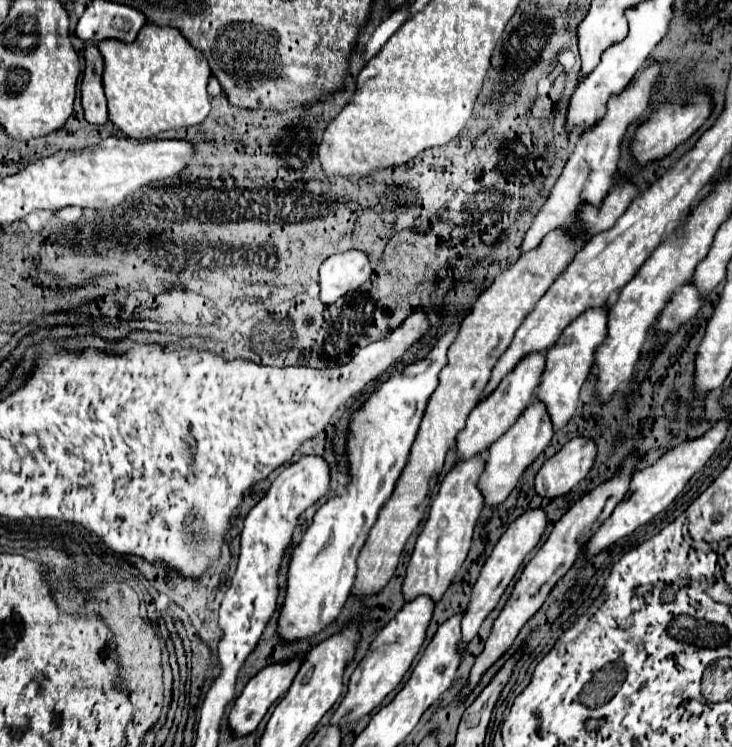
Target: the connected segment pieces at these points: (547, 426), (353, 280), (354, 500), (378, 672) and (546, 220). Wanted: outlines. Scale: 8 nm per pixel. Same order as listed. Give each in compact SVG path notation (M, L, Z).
M541 401L531 403L515 421L515 425L489 447L487 471L479 479L479 489L485 495L487 505L499 505L507 499L507 495L517 485L521 473L533 463L535 457L539 457L539 453L549 445L551 437L553 437L553 421L545 411L545 403Z
M349 249L343 253L335 253L321 265L319 285L321 285L321 301L333 303L347 291L357 289L371 277L371 263L365 251Z
M461 317L453 321L451 329L437 341L435 349L425 359L409 365L403 373L393 375L379 385L361 411L353 415L349 427L351 435L347 437L351 467L351 483L347 487L349 495L329 499L315 513L313 523L293 551L287 577L287 597L279 617L279 635L285 641L305 639L319 633L325 625L337 619L345 605L351 587L355 585L359 551L363 549L379 509L393 493L393 487L407 463L423 411L439 383L437 375L447 363L447 349L457 335L459 321Z
M419 595L413 601L405 603L401 611L395 615L395 619L391 619L385 625L385 629L371 643L367 655L359 661L357 669L353 671L349 679L349 691L331 719L333 725L341 725L343 731L353 729L355 721L359 721L365 713L371 713L401 683L403 675L409 671L415 655L419 653L419 647L425 641L425 633L431 623L433 609L435 609L435 601L427 595Z
M649 61L645 65L645 69L637 77L633 77L621 93L617 93L609 99L605 115L601 119L597 119L593 127L589 127L585 133L581 133L581 137L577 137L573 153L571 153L561 177L557 179L547 203L543 205L539 215L533 219L533 225L523 239L523 251L535 249L549 231L553 231L557 227L571 225L581 201L589 201L593 205L599 205L601 199L609 193L611 183L613 183L613 175L617 171L617 163L621 157L623 137L625 137L629 125L635 123L645 113L645 109L649 107L649 97L653 95L655 85L661 77L661 67L663 65L659 61L653 61L653 63Z

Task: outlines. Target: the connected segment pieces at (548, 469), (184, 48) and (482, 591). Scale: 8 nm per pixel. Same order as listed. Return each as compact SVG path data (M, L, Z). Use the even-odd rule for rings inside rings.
M573 437L559 453L545 461L535 477L535 489L541 497L559 497L569 493L587 477L597 457L595 441Z
M147 23L133 43L103 39L97 43L105 59L103 87L109 119L133 139L153 137L161 131L199 125L209 113L207 83L211 69L199 49L177 27Z
M529 509L525 511L521 517L517 517L509 527L507 531L501 535L501 539L497 541L493 553L489 555L489 559L485 561L483 569L481 569L481 575L473 587L473 595L471 595L471 601L467 605L467 613L461 621L461 631L463 631L463 647L477 635L481 623L485 621L485 617L495 609L495 605L499 603L501 595L505 593L507 585L511 583L511 579L515 577L517 569L521 567L523 559L537 547L537 543L541 541L541 535L547 527L549 519L547 519L547 511L545 509Z

